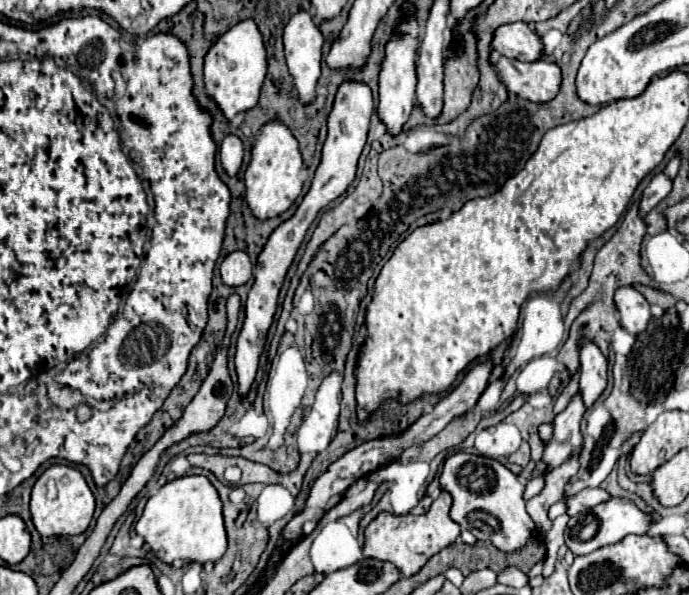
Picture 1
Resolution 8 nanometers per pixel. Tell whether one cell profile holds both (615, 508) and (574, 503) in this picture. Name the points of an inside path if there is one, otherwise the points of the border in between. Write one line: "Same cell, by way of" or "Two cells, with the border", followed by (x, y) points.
Two cells, with the border (571, 517), (583, 512), (588, 512), (589, 510), (592, 510), (595, 506), (598, 506), (603, 502), (607, 502), (607, 500), (610, 500), (612, 497)

